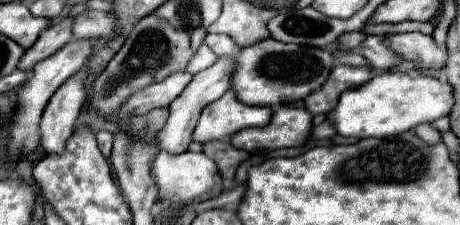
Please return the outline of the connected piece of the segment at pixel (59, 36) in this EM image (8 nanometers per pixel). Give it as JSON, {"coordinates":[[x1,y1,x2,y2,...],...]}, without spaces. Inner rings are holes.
{"coordinates":[[65,17,59,23,51,25,47,31,43,31,43,35,39,37,39,43,35,43,35,47,27,49,25,55,21,57,19,69,31,71,35,63,39,63,41,59,47,59,49,55,59,51,59,47,63,47,65,43,69,43,73,39,71,29,73,29,73,17]]}

